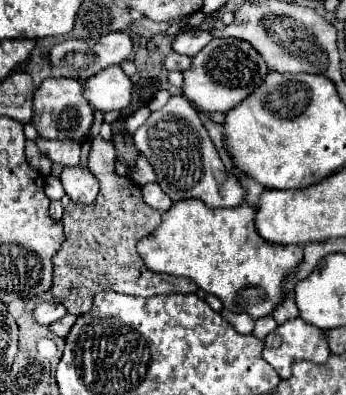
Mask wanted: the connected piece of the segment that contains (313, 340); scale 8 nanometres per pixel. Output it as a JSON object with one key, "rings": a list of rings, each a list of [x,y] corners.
{"rings":[[[300,317],[288,319],[264,339],[262,357],[276,369],[276,373],[282,379],[288,379],[292,363],[300,359],[308,359],[316,363],[328,361],[330,357],[328,337],[320,329],[312,329],[312,325],[304,325]]]}

